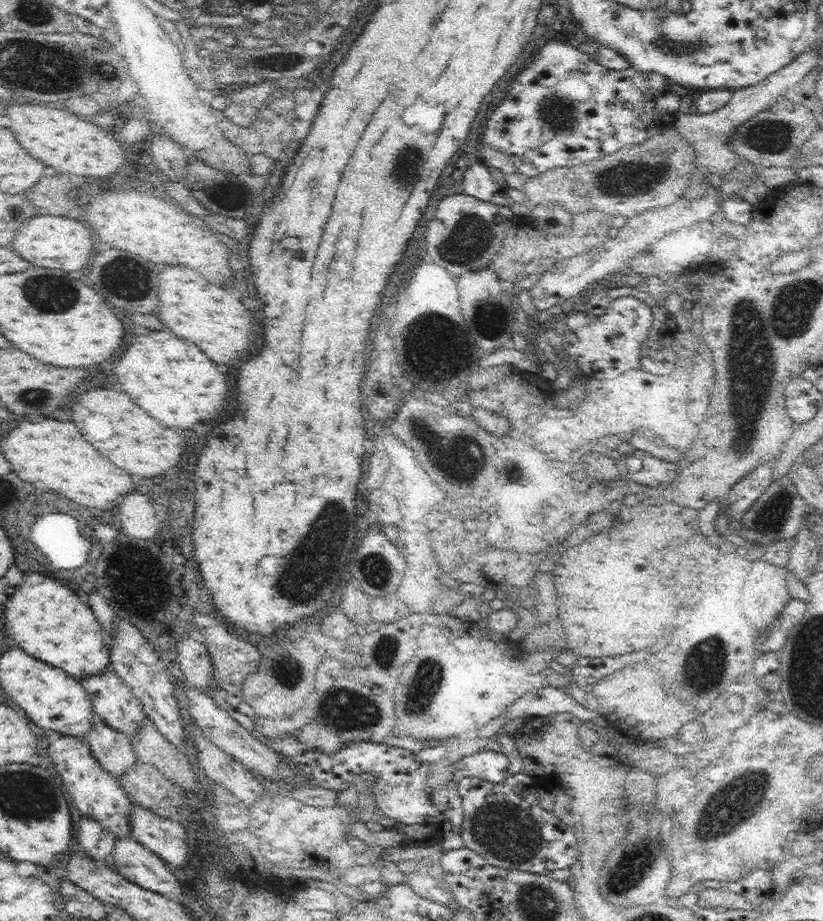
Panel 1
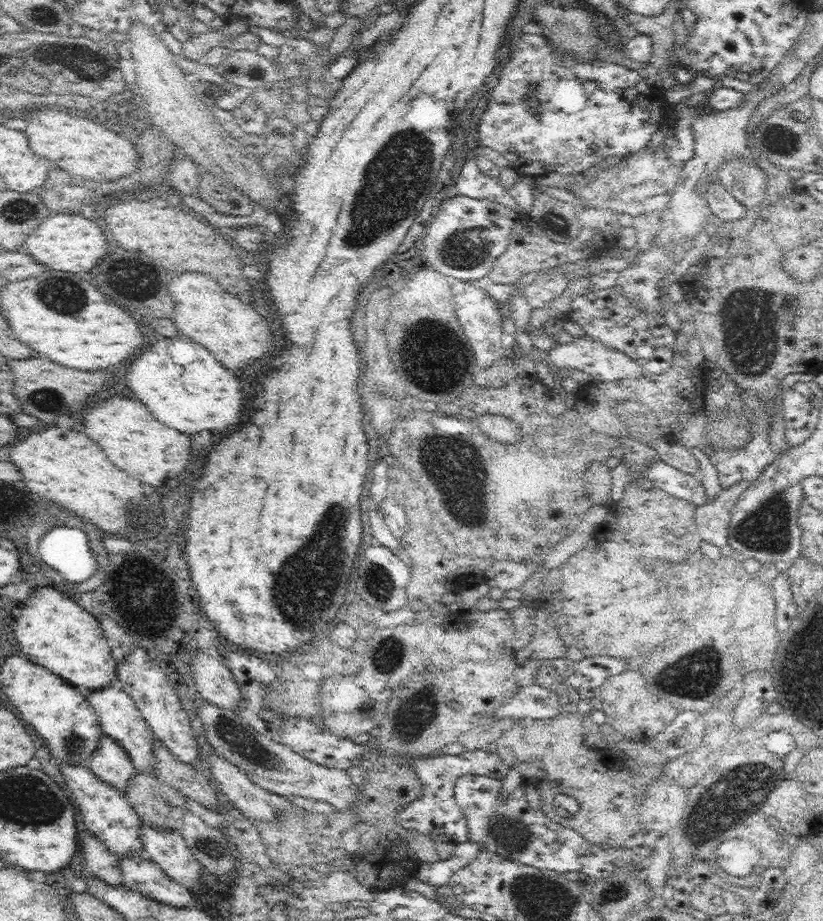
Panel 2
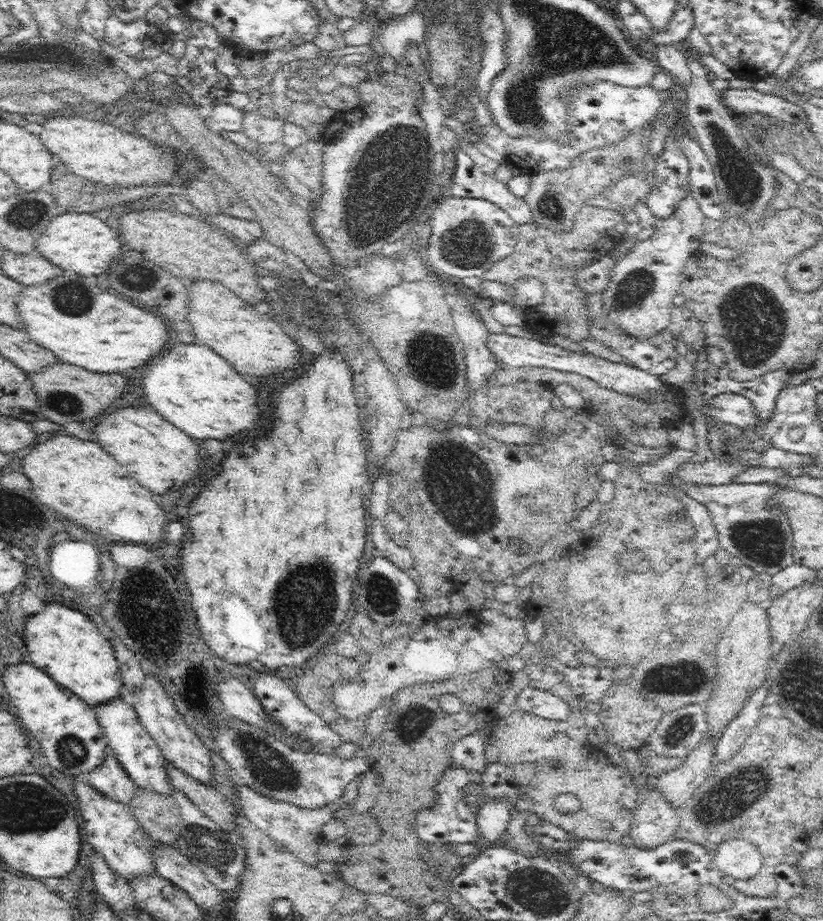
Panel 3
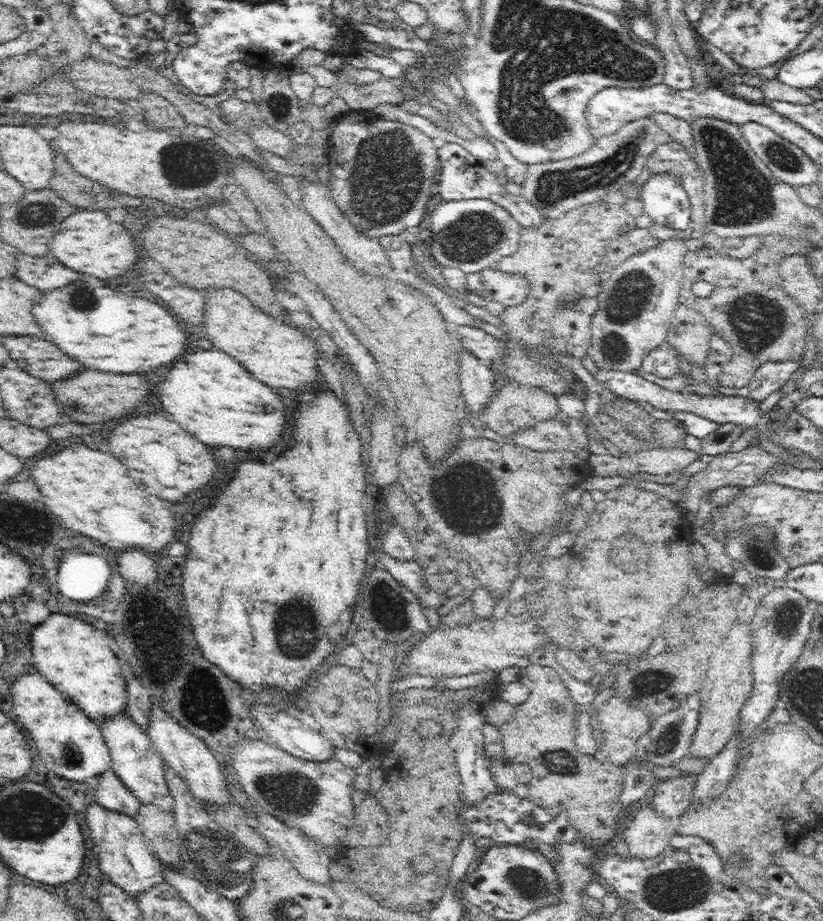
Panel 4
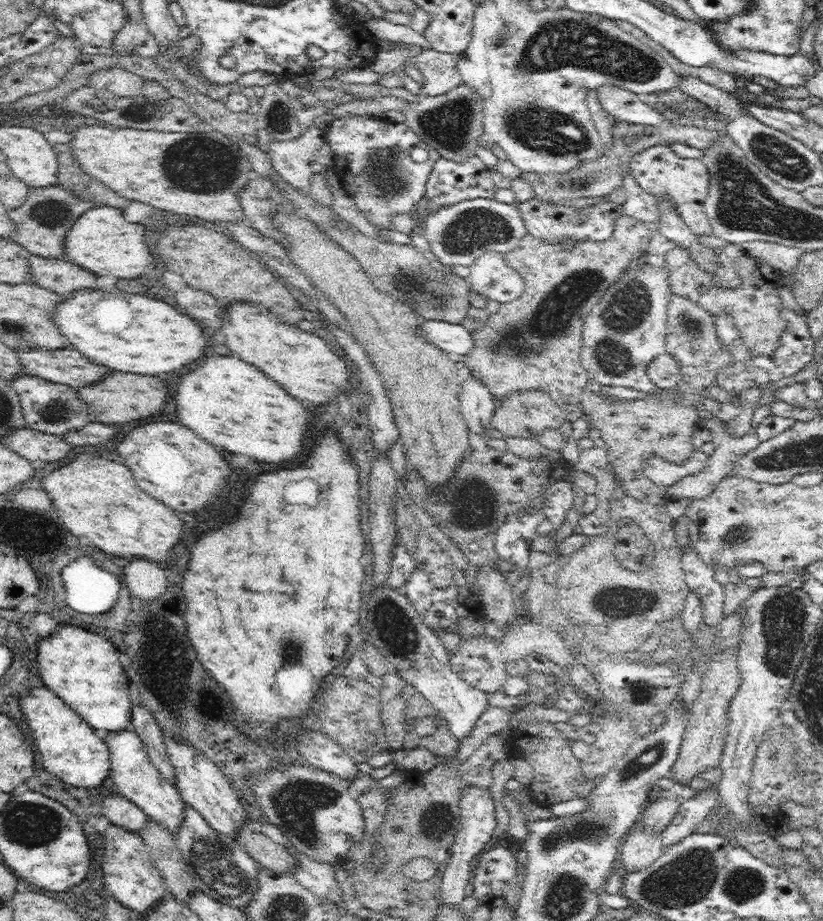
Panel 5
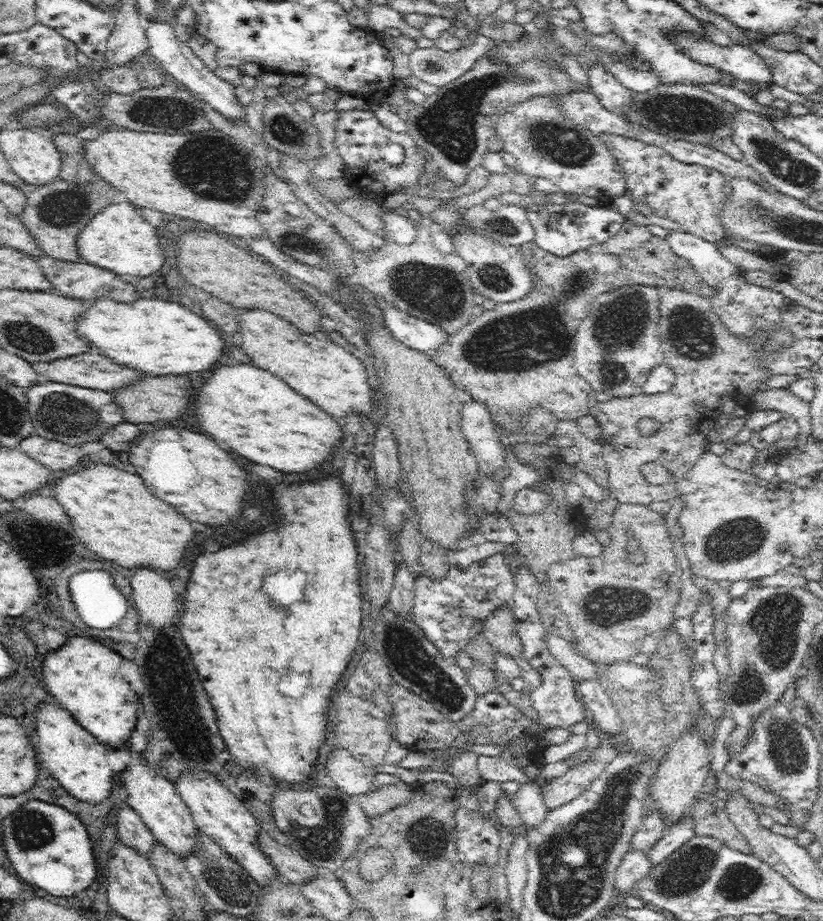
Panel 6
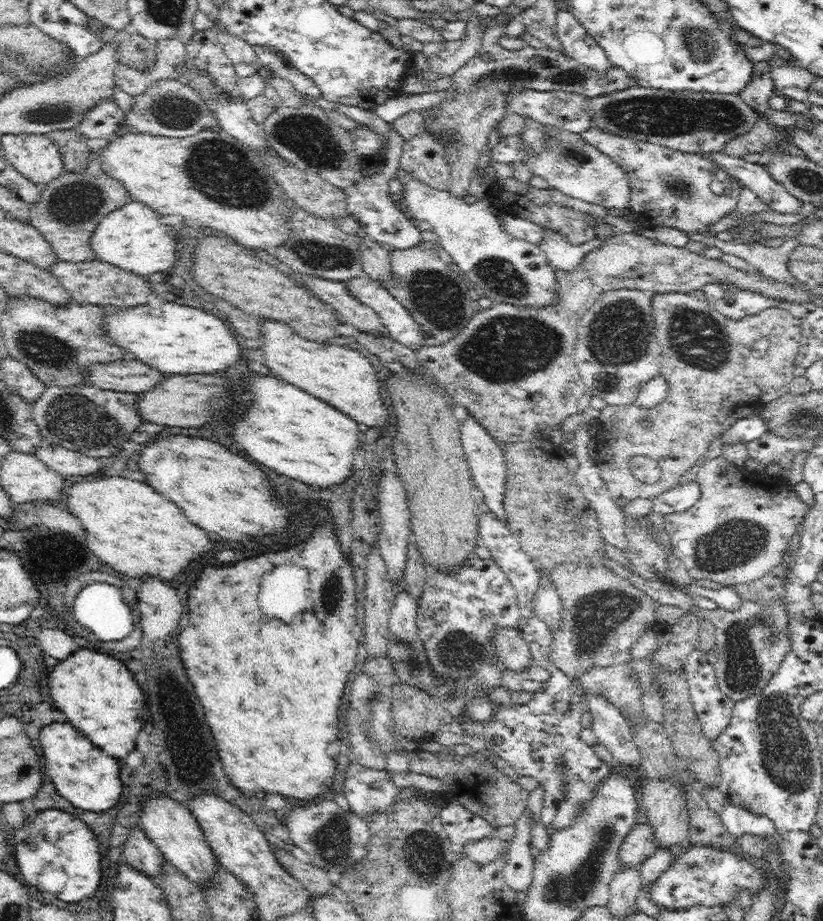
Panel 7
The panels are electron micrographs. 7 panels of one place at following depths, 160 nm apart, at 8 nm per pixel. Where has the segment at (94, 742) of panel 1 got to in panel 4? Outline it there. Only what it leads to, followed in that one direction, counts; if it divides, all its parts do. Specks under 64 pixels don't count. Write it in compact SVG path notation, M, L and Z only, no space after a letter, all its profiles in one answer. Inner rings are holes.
M108 767L98 778L98 784L95 788L96 804L100 804L111 811L124 814L130 818L135 818L142 804L132 795L114 773L112 767Z

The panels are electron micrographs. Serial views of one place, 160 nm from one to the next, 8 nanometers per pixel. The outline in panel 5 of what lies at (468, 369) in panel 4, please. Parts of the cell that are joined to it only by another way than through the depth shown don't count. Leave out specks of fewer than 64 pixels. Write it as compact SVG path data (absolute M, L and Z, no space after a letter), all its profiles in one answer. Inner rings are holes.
M471 375L461 384L459 403L460 414L470 432L484 436L493 433L491 420L497 405L480 378Z

